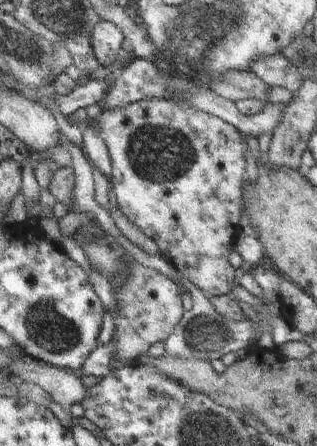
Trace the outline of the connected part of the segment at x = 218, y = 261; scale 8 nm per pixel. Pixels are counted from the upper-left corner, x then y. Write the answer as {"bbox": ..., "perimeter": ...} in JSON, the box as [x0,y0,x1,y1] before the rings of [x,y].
{"bbox":[87,98,248,297],"perimeter":[[[159,98],[136,102],[136,104],[128,104],[128,106],[114,108],[114,110],[102,110],[96,118],[89,118],[87,122],[92,122],[98,130],[102,130],[102,138],[104,138],[104,142],[108,146],[108,152],[110,152],[113,162],[112,176],[110,179],[120,211],[145,236],[154,240],[159,248],[161,258],[176,268],[192,284],[198,286],[202,292],[210,294],[210,297],[230,295],[232,288],[235,286],[236,276],[234,276],[235,268],[230,262],[229,256],[235,250],[236,237],[239,232],[238,222],[242,218],[243,207],[245,206],[244,182],[246,182],[246,166],[248,166],[248,158],[244,156],[244,150],[242,150],[242,144],[246,142],[245,134],[238,127],[226,122],[225,119],[219,116],[197,108],[174,104],[172,101]]]}

